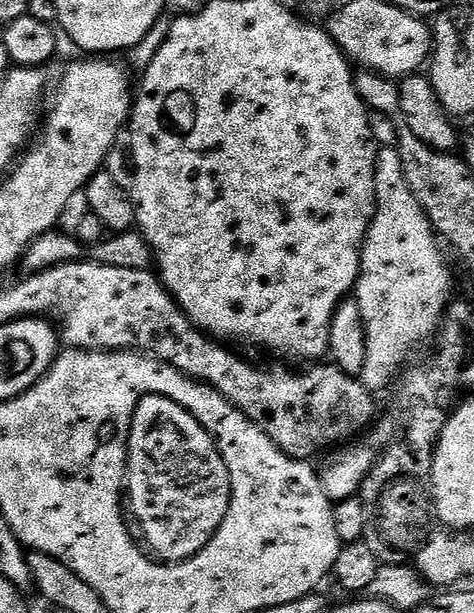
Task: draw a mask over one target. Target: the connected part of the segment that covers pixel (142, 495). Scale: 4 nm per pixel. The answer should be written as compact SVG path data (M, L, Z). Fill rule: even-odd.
M146 391L138 395L128 415L128 431L130 449L126 499L118 505L124 533L138 557L152 567L180 569L188 563L194 563L216 541L226 517L226 507L230 505L232 483L226 463L220 459L214 439L208 435L198 417L188 407L184 407L184 403L180 407L160 391Z

